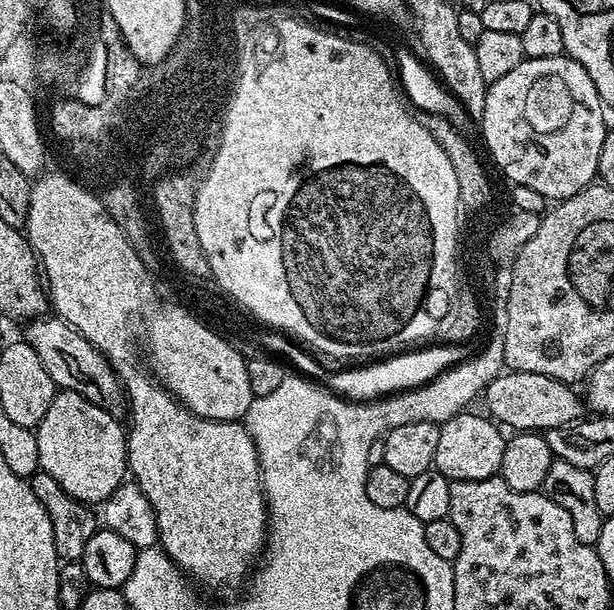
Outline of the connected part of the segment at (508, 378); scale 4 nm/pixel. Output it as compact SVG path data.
M517 370L503 371L486 388L484 401L485 411L499 425L518 432L536 432L544 434L550 428L564 428L583 419L584 400L581 395L574 393L575 389L563 380L548 378L535 372L520 372Z

